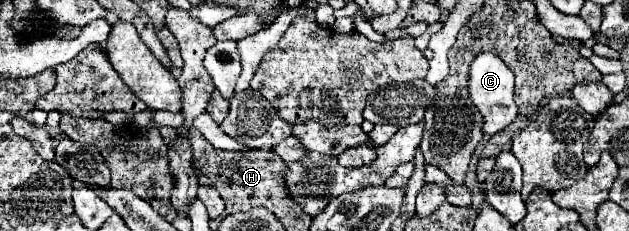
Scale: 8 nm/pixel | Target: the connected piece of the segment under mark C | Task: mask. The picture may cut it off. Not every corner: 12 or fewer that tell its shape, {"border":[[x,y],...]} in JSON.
{"border":[[494,54],[470,64],[468,90],[496,134],[518,116],[514,74]]}

